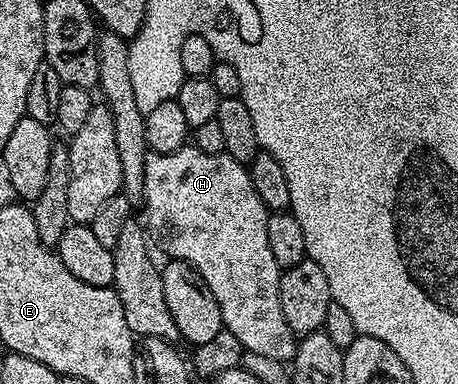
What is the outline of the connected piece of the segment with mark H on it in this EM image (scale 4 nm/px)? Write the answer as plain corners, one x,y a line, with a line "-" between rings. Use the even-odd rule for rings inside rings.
194,144
183,146
177,152
168,154
148,153
145,160
145,188
141,209
147,213
145,226
171,260
188,262
209,284
217,308
221,308
223,328
228,330
243,345
248,355
270,360
274,354
287,354
294,359
297,336
285,324
285,312
281,312
279,295
279,275
277,260
269,248
269,228
267,227
267,205
257,196
248,167
226,152
210,154
198,150

